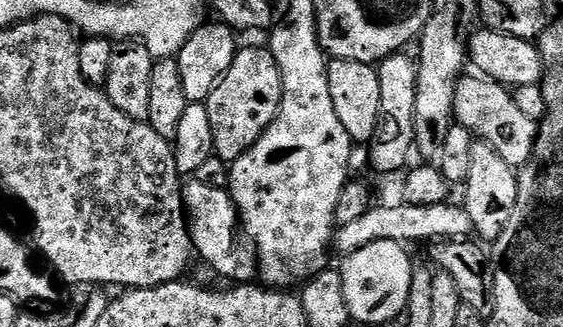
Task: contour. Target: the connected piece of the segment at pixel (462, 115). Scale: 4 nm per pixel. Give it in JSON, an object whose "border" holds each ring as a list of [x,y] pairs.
{"border":[[[462,77],[453,90],[453,118],[478,140],[491,145],[507,165],[515,169],[525,166],[533,157],[533,146],[537,140],[538,120],[525,116],[519,105],[515,105],[513,91],[493,79]]]}

